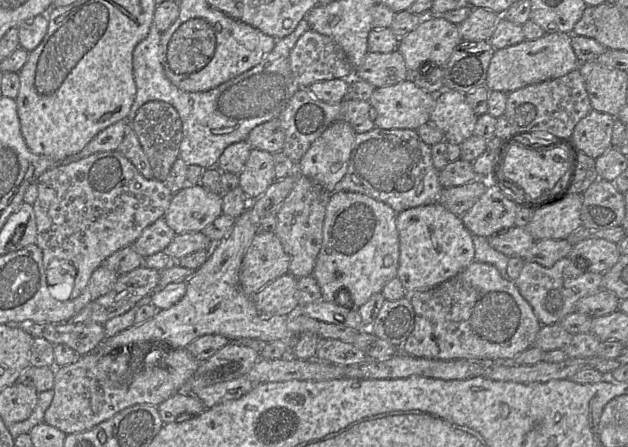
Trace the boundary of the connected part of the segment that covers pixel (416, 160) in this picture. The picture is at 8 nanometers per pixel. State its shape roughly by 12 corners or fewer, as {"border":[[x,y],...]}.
{"border":[[414,129],[356,134],[334,192],[396,213],[438,203],[431,146]]}

